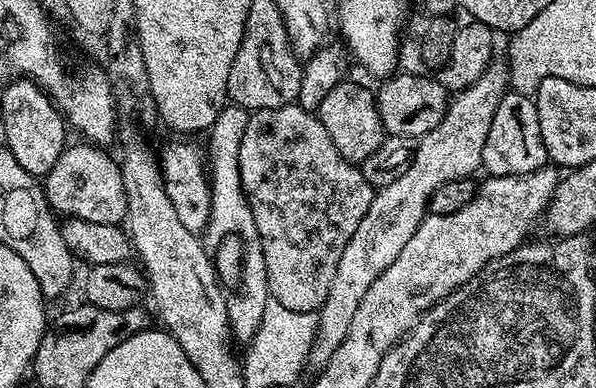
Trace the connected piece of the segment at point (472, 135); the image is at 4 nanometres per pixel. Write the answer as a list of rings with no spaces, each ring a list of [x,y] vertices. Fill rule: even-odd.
[[[492,62],[487,71],[469,85],[469,89],[454,92],[447,104],[445,117],[441,117],[441,125],[422,135],[414,144],[409,169],[405,169],[393,185],[376,190],[369,213],[361,217],[357,233],[349,237],[349,245],[345,245],[345,253],[341,253],[341,261],[337,261],[337,273],[333,273],[329,297],[325,297],[323,306],[317,312],[319,324],[309,354],[310,366],[323,368],[329,357],[333,357],[337,345],[345,341],[345,333],[349,333],[349,325],[353,321],[353,313],[357,313],[357,305],[361,305],[361,297],[365,297],[369,285],[373,285],[373,281],[377,281],[377,277],[381,277],[381,273],[397,261],[409,237],[417,233],[421,221],[427,218],[431,194],[445,182],[472,178],[474,171],[482,168],[485,137],[489,135],[489,125],[493,125],[493,113],[497,113],[497,105],[508,90],[509,68],[506,62]]]

